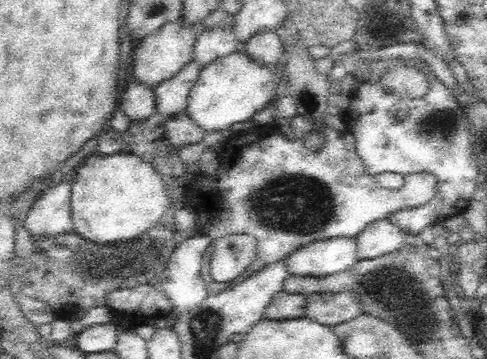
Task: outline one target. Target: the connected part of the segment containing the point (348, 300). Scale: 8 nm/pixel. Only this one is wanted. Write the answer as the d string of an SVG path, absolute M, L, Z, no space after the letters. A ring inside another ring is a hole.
M349 291L305 295L305 314L314 323L334 327L361 314L361 303Z

